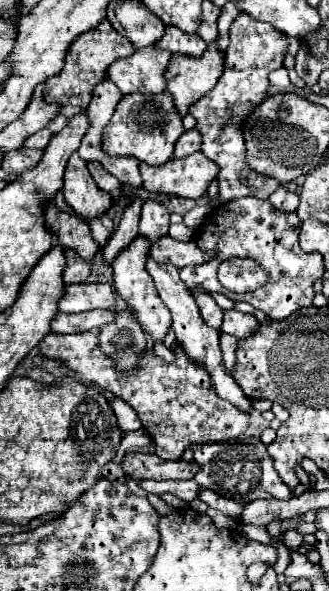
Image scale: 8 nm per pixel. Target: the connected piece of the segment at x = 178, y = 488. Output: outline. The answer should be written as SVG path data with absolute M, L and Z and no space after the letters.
M142 481L140 483L144 491L148 493L156 493L156 495L164 495L164 493L170 493L174 497L178 497L180 501L184 501L186 505L190 505L196 497L198 497L198 491L200 487L196 485L196 481Z

